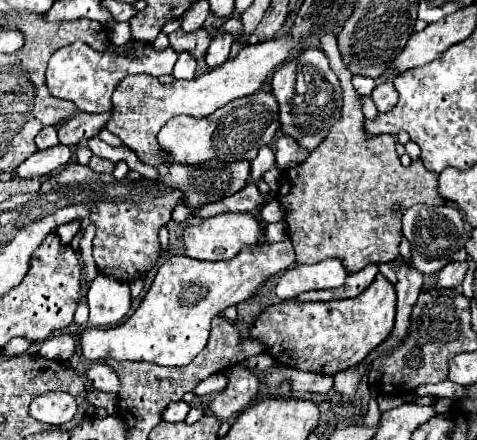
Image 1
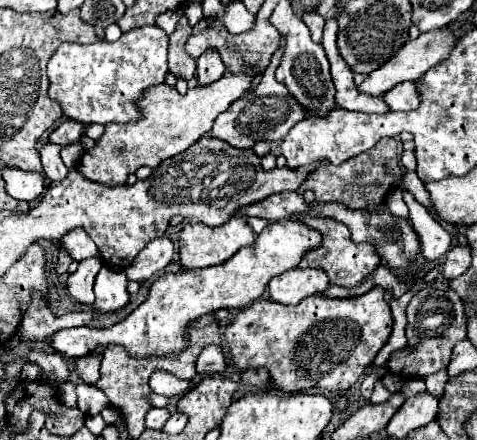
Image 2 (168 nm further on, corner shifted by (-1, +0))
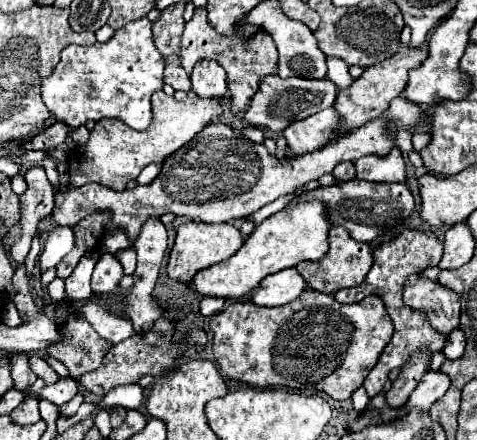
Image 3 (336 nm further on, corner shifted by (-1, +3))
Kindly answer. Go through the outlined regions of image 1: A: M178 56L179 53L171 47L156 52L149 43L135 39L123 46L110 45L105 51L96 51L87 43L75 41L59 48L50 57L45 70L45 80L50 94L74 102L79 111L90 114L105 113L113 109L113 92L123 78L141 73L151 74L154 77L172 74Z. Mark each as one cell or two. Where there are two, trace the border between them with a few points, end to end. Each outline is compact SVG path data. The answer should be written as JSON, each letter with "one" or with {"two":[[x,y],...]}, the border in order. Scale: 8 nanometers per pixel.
{"A":"one"}

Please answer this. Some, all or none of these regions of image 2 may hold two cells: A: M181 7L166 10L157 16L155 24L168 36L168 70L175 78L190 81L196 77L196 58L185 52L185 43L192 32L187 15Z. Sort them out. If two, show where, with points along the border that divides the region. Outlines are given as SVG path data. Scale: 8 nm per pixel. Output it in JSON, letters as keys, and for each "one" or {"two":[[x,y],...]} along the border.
{"A":{"two":[[184,15],[176,22],[174,30],[168,36]]}}

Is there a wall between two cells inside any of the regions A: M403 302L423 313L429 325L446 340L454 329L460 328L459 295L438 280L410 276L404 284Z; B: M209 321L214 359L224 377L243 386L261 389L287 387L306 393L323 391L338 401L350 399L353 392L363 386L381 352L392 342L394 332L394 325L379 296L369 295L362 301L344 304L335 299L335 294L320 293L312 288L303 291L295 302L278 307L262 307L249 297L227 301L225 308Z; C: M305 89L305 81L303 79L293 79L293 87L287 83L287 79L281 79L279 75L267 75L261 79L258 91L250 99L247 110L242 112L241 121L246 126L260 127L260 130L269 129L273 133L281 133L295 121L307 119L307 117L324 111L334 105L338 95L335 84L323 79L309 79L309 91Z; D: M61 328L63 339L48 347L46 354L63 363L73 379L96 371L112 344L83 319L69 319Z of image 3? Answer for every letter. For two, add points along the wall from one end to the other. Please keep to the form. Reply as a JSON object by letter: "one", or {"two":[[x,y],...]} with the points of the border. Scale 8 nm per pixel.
{"A":"one","B":"one","C":"one","D":"one"}

